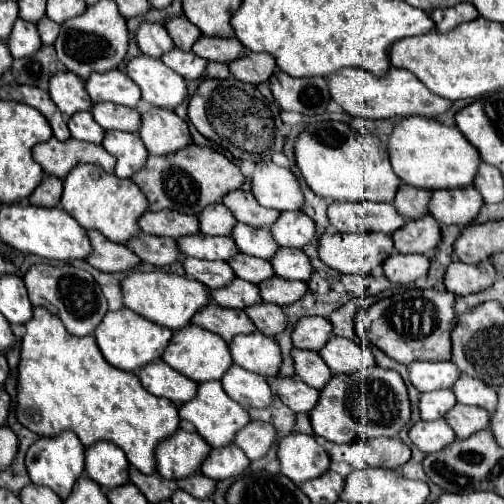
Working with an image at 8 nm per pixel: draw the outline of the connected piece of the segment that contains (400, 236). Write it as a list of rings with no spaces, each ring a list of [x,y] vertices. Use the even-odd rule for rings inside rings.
[[[433,216],[409,220],[399,230],[395,230],[391,238],[395,250],[403,254],[427,254],[431,248],[435,248],[435,244],[439,244],[439,224],[433,220]]]

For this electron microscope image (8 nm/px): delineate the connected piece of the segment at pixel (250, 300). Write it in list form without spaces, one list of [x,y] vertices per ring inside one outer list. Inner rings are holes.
[[[233,278],[231,284],[227,284],[225,288],[211,290],[211,298],[223,308],[239,308],[239,310],[261,302],[257,286],[239,278]]]

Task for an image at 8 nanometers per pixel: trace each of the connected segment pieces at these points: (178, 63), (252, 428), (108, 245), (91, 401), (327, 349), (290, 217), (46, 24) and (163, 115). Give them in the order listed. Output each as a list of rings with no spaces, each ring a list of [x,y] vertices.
[[[173,48],[169,52],[165,52],[161,56],[163,64],[169,66],[171,70],[175,70],[179,76],[183,76],[185,80],[201,80],[207,60],[195,56],[193,52],[183,52],[179,48]]]
[[[251,420],[235,434],[235,444],[245,452],[249,460],[263,458],[273,442],[275,442],[275,428],[259,420]]]
[[[87,230],[87,238],[91,240],[93,248],[87,256],[87,262],[101,272],[123,272],[141,262],[125,244],[107,240],[99,230]]]
[[[35,306],[33,318],[25,324],[25,328],[27,332],[21,338],[21,356],[17,374],[17,406],[15,406],[17,420],[39,436],[57,436],[63,430],[73,430],[85,446],[97,440],[109,440],[125,452],[129,464],[133,464],[141,472],[153,474],[155,446],[167,436],[171,436],[171,432],[175,432],[179,426],[177,408],[167,398],[157,398],[149,394],[139,384],[139,378],[133,372],[123,372],[107,364],[93,336],[79,338],[69,334],[63,322],[45,308]]]
[[[331,336],[327,344],[319,350],[319,356],[331,368],[331,372],[357,372],[359,368],[375,366],[369,350],[361,348],[349,338],[339,336]]]
[[[301,210],[281,212],[269,226],[269,232],[279,246],[303,248],[303,244],[309,244],[315,238],[315,222]]]
[[[43,16],[35,26],[37,26],[39,38],[41,38],[43,44],[53,44],[55,36],[59,36],[59,24],[55,24],[53,20],[49,20],[47,16]]]
[[[151,108],[149,112],[141,114],[137,134],[149,154],[171,154],[191,144],[187,122],[167,108]]]

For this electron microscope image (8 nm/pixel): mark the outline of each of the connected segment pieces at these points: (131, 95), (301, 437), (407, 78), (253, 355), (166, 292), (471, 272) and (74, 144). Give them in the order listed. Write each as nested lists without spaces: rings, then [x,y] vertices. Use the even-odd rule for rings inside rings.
[[[121,70],[91,72],[91,76],[85,80],[85,90],[93,102],[113,102],[135,108],[141,100],[137,84]]]
[[[291,432],[277,442],[277,458],[281,474],[295,484],[321,476],[331,464],[327,452],[315,442],[315,438],[299,432]]]
[[[341,68],[339,72],[333,72],[327,76],[329,94],[331,98],[351,116],[365,116],[365,118],[405,118],[405,116],[427,116],[435,118],[443,114],[451,102],[443,100],[441,96],[435,96],[415,80],[415,76],[401,68],[389,68],[387,76],[379,78],[363,68]]]
[[[261,332],[239,334],[229,342],[231,358],[237,366],[261,374],[261,376],[277,376],[281,368],[281,350],[279,344],[263,336]]]
[[[163,270],[131,272],[127,278],[121,280],[121,292],[123,292],[125,308],[171,330],[179,330],[187,326],[191,316],[199,312],[203,306],[207,306],[207,298],[209,298],[209,290],[203,288],[203,284],[199,284],[197,280],[173,272],[163,272]]]
[[[483,260],[479,264],[463,264],[463,262],[451,262],[445,270],[443,284],[449,292],[465,296],[479,290],[485,290],[495,280],[495,268],[489,260]]]
[[[49,138],[47,142],[35,144],[33,148],[33,158],[35,162],[41,164],[45,174],[65,178],[67,172],[77,166],[77,164],[97,164],[107,172],[113,172],[115,160],[107,150],[99,144],[91,142],[81,142],[75,138],[69,138],[65,142]]]

